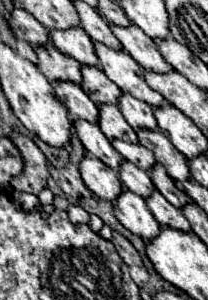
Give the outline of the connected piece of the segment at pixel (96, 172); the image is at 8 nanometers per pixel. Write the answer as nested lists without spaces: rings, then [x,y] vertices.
[[[94,157],[82,159],[80,173],[86,187],[104,201],[114,201],[118,199],[118,193],[122,193],[122,183],[118,181],[118,173]]]

